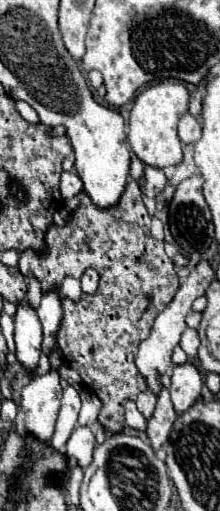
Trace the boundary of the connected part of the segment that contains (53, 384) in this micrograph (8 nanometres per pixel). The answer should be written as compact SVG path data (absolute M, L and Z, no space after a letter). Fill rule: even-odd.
M56 347L50 353L50 371L46 375L34 377L22 389L22 407L26 409L26 431L30 431L36 439L50 441L54 433L54 419L58 417L62 387L58 367L62 365L62 351Z

